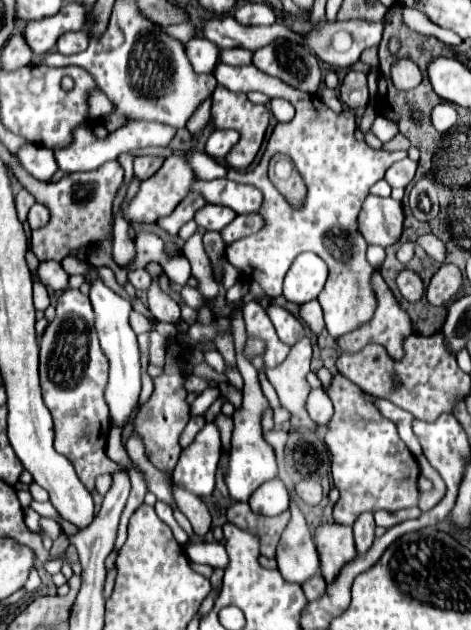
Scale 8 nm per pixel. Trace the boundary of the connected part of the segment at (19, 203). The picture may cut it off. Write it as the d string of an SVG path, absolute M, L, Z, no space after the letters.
M22 189L18 195L16 195L16 209L18 209L18 219L24 223L26 221L26 215L28 215L28 211L30 211L30 207L34 205L36 201L34 201L34 197L26 191L26 189Z

